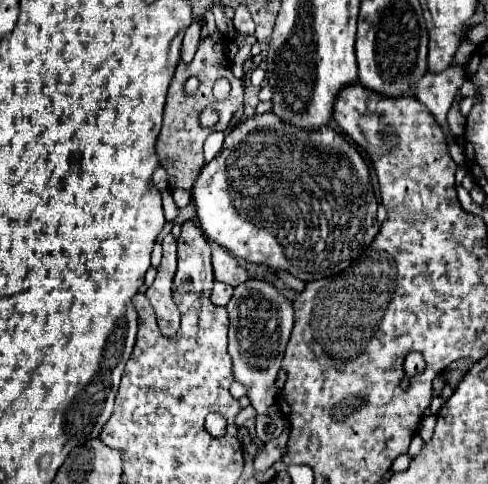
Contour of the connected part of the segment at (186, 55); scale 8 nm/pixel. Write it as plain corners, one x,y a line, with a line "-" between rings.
194,19
194,23
190,25
190,29
184,35
182,51
180,51
180,61
190,63
190,59
194,57
194,51
196,51
198,41
200,41
200,29
202,29
202,19

